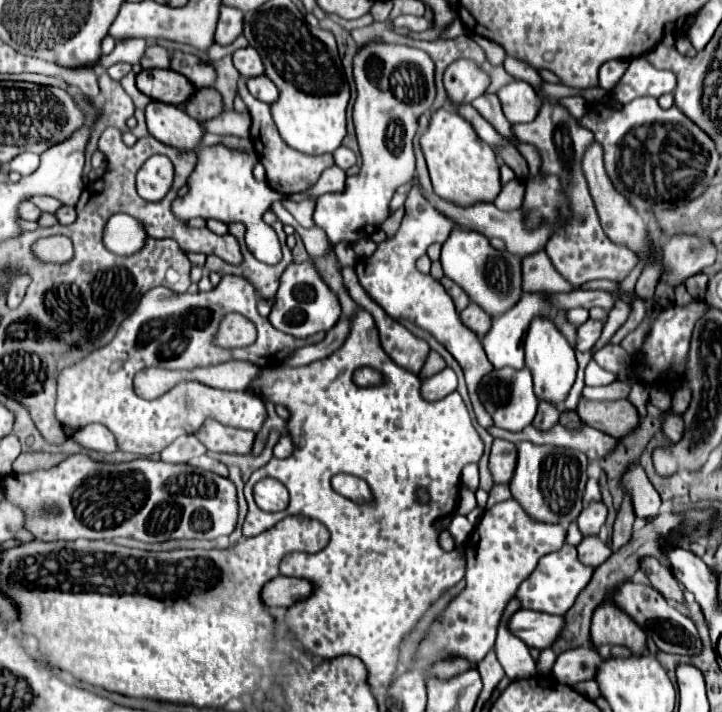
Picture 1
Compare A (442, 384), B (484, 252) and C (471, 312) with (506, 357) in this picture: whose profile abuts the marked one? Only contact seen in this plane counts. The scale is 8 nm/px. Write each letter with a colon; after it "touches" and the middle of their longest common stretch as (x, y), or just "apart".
A: apart
B: touches (509, 308)
C: touches (488, 329)

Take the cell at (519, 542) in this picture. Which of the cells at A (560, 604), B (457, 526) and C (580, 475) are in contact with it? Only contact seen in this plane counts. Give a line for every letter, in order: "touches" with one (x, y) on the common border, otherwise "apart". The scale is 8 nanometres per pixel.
A: touches (536, 567)
B: touches (471, 532)
C: touches (535, 518)

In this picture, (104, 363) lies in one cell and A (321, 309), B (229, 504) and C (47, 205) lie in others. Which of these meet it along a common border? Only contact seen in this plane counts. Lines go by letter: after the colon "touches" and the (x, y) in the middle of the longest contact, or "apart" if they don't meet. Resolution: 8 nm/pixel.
A: touches (291, 334)
B: touches (143, 457)
C: apart

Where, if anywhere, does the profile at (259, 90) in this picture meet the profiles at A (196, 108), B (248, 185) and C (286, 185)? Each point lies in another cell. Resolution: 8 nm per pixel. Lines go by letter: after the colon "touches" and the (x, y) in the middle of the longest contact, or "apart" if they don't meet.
A: apart
B: apart
C: touches (255, 96)

